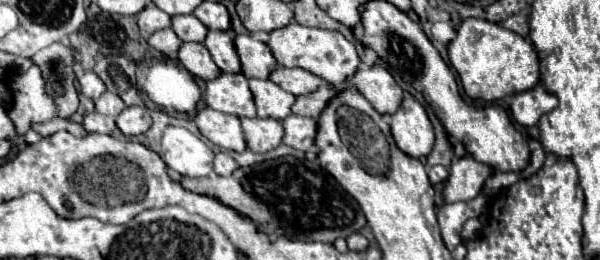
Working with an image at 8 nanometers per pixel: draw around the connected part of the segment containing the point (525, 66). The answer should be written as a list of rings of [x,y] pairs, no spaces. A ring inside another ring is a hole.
[[[480,18],[464,20],[458,28],[456,38],[448,44],[448,58],[458,72],[464,92],[472,100],[502,100],[504,96],[530,90],[540,82],[538,54],[534,46],[520,34],[506,30],[496,22]]]

